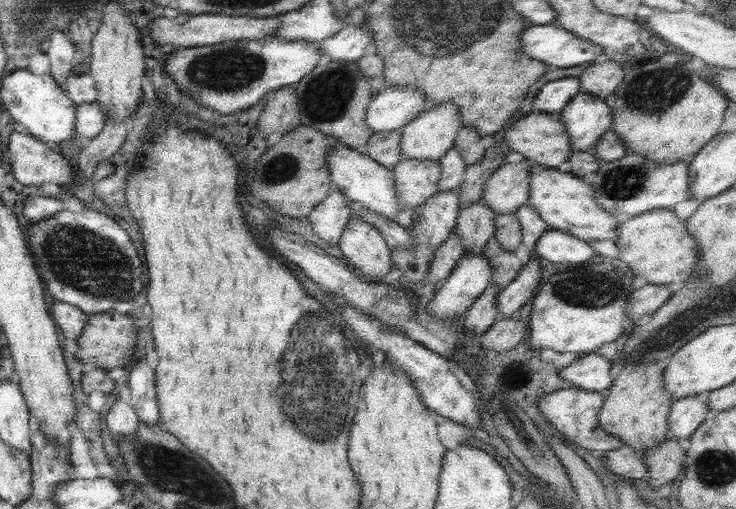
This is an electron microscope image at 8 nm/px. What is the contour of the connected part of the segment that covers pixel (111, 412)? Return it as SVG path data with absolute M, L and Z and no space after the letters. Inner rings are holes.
M124 398L113 400L105 415L105 428L111 436L117 438L133 438L138 418L133 406Z

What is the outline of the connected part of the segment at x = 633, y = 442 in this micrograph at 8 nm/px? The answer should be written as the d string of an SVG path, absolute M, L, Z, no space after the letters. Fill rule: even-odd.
M645 361L641 363L627 362L619 374L611 380L609 388L607 388L607 396L603 398L603 404L597 412L597 423L599 427L607 434L615 435L621 444L627 445L637 453L637 457L641 457L643 451L663 443L668 436L667 432L667 414L669 406L673 400L671 395L663 389L663 364L657 365L655 361Z

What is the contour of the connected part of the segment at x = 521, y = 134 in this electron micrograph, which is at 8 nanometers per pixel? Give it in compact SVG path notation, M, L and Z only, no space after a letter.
M529 112L524 118L509 124L504 131L503 141L508 150L513 152L513 158L523 157L527 162L538 168L557 169L557 166L569 158L571 143L565 131L565 125L559 117L546 113Z

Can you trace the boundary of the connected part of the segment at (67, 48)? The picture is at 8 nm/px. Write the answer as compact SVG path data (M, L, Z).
M55 30L53 34L49 34L43 54L48 59L50 76L63 88L72 66L76 63L76 47L63 30Z

